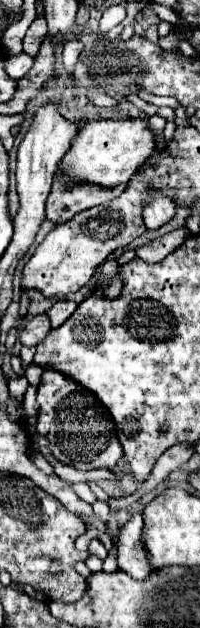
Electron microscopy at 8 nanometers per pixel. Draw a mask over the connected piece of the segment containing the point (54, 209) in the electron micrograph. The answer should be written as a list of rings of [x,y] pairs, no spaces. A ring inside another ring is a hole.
[[[58,178],[52,184],[52,192],[46,200],[46,216],[62,224],[70,220],[74,214],[84,212],[88,208],[100,206],[110,202],[112,198],[120,196],[126,190],[126,184],[120,184],[116,188],[100,188],[100,186],[64,186],[58,182]]]

